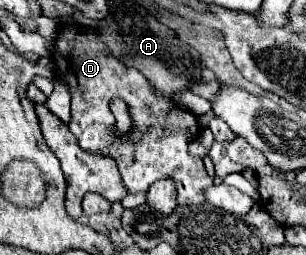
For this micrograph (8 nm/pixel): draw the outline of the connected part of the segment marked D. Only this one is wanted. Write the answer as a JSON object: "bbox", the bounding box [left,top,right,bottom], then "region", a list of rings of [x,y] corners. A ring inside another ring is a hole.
{"bbox":[51,23,213,205],"region":[[[67,23],[67,35],[65,25],[57,33],[51,59],[57,63],[57,79],[65,83],[71,93],[71,133],[85,151],[111,157],[117,163],[129,193],[147,193],[149,185],[157,179],[173,179],[179,205],[205,203],[205,189],[213,185],[213,179],[207,175],[203,159],[187,153],[193,135],[199,135],[199,121],[191,111],[175,107],[173,101],[159,97],[145,75],[137,69],[127,69],[95,33],[75,23]],[[113,97],[121,97],[129,105],[133,119],[129,131],[119,131],[115,127],[115,117],[109,109]]]}

